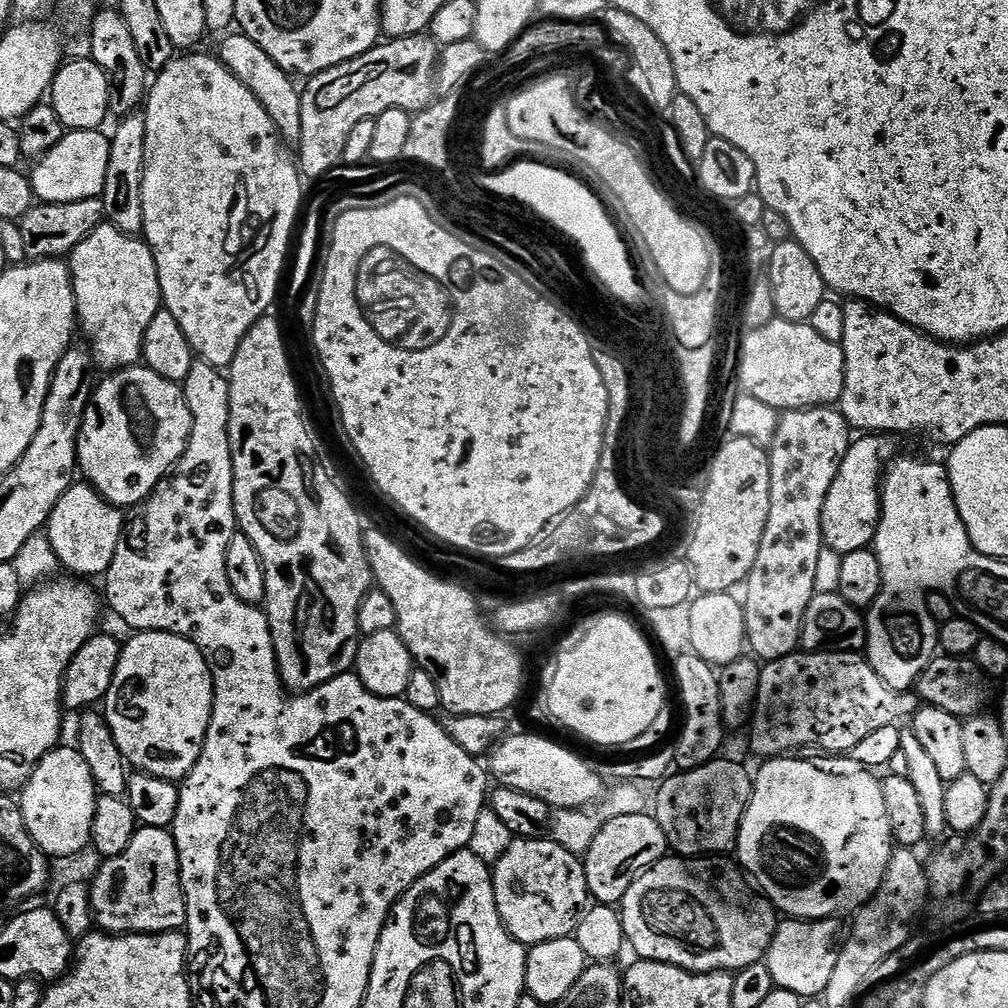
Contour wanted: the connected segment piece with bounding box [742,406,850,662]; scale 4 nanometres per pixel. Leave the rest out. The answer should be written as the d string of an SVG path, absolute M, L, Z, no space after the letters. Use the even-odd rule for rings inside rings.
M839 407L790 408L779 413L780 421L770 447L767 449L770 462L770 518L766 518L766 530L762 533L762 546L758 546L758 558L748 579L742 585L744 605L744 635L751 655L757 661L767 662L784 658L801 647L802 622L806 606L810 606L815 588L815 575L819 552L826 547L822 534L822 506L826 494L830 494L830 482L846 458L850 443L850 425Z

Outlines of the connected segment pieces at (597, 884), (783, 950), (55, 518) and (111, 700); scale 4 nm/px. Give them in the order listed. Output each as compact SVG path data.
M642 811L610 818L610 822L598 830L594 842L590 842L587 852L582 856L589 897L598 904L619 905L626 890L630 890L640 874L664 859L669 852L668 839L655 815Z
M840 918L781 919L776 925L776 933L766 957L766 963L776 987L790 990L801 998L823 997L826 986L830 986L830 977L834 975L834 965L838 963L838 954L842 954L844 942L848 938L849 929L842 921L843 919Z
M74 482L58 498L58 506L54 506L46 525L46 535L61 565L72 571L69 573L80 578L100 578L107 573L110 562L114 562L114 550L118 550L118 538L125 523L125 513L109 504L91 484Z
M136 632L133 637L121 647L114 682L102 701L102 714L114 734L114 742L118 742L118 750L122 750L124 759L136 772L173 782L183 781L202 754L212 717L214 690L208 663L198 646L181 636L169 632Z

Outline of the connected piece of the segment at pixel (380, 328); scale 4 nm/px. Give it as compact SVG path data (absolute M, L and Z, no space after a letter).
M374 246L370 254L360 264L358 278L356 279L356 297L364 310L372 329L386 342L390 342L399 348L429 348L446 334L452 325L452 314L454 305L452 303L452 293L442 282L438 282L426 270L422 270L419 264L415 264L410 257L400 252L398 246Z

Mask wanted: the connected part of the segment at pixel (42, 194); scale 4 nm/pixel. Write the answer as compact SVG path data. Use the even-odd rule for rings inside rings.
M69 131L42 159L31 165L30 179L37 201L46 204L82 202L103 197L106 186L106 166L110 166L111 139L103 131Z

